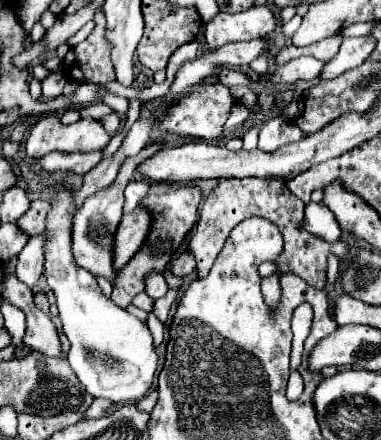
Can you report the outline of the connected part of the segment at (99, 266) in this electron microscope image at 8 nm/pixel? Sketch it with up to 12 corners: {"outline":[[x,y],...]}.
{"outline":[[167,140],[125,158],[117,180],[85,200],[73,220],[75,262],[115,280],[113,236],[133,168]]}

